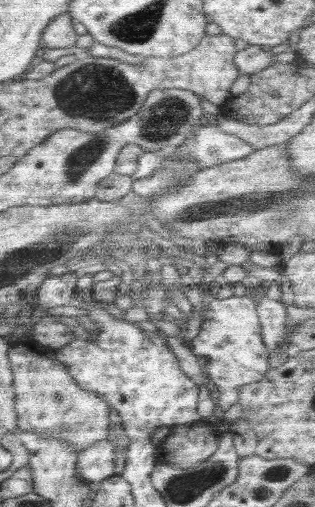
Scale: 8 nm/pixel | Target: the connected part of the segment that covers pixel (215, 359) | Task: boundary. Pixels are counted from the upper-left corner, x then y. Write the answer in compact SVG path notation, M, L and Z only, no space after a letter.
M251 293L245 294L243 296L231 296L225 299L217 299L217 298L210 298L206 301L204 309L202 311L202 319L197 322L198 325L198 332L195 338L191 340L189 343L189 347L192 350L192 353L196 356L203 356L203 358L207 358L208 363L205 366L205 370L207 374L209 374L209 377L211 378L210 385L212 388L219 389L219 393L217 393L215 396L217 406L221 408L222 410L222 419L225 422L233 422L236 418L241 417L241 406L237 404L237 401L239 401L239 389L245 385L252 384L253 382L262 380L264 378L264 374L267 373L270 368L270 362L269 362L269 355L270 352L267 350L267 347L264 345L264 342L262 341L262 326L260 325L260 320L258 317L258 312L256 311L256 302L254 301Z

